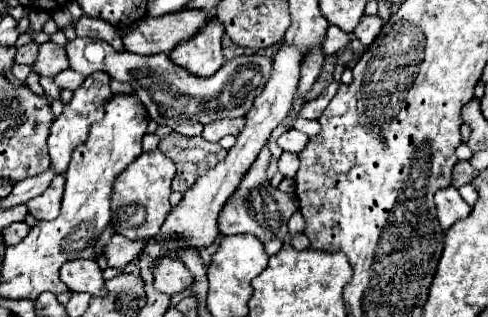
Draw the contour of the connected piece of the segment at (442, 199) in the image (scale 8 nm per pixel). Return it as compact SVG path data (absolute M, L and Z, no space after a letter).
M454 186L442 188L436 192L434 196L436 202L436 216L438 222L444 230L448 230L452 224L456 224L458 220L464 220L470 214L470 206L462 200L462 196L458 194L458 190Z

